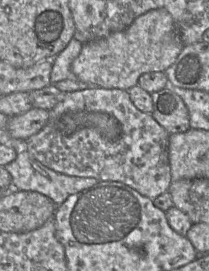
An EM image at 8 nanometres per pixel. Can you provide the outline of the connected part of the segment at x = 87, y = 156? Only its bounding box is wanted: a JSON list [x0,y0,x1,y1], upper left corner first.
[26,87,172,200]

